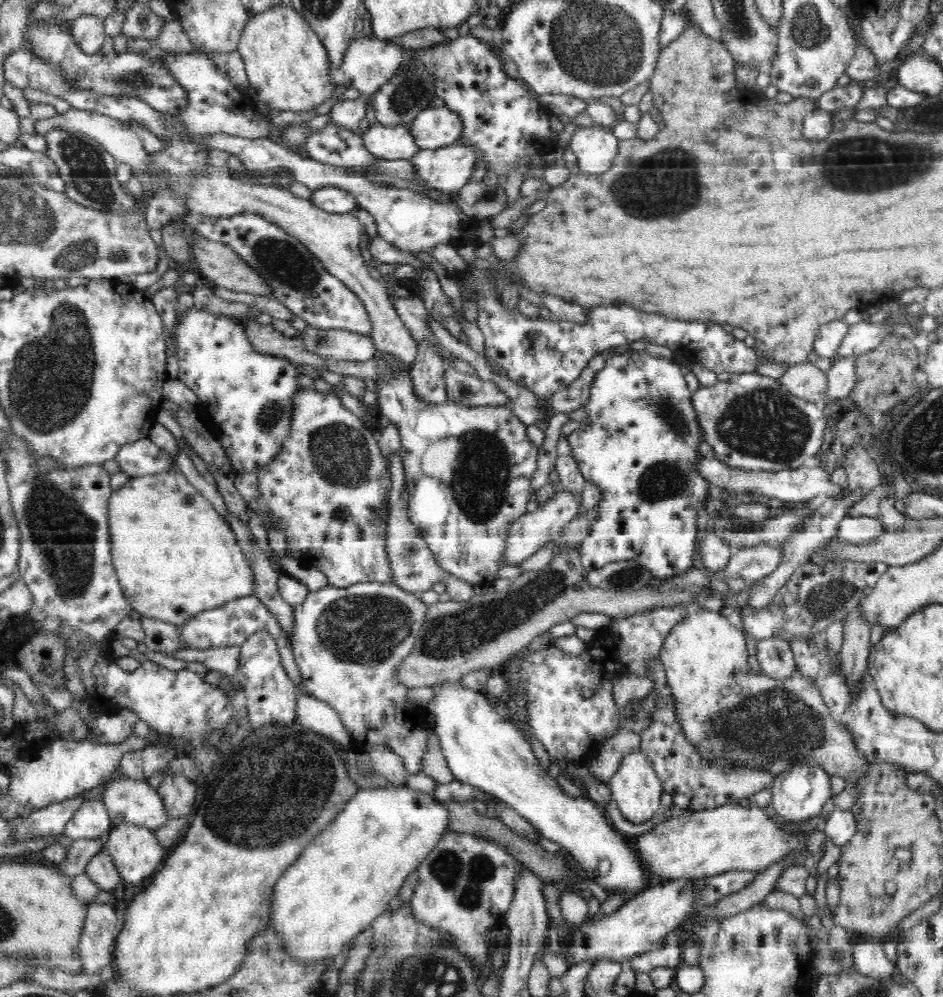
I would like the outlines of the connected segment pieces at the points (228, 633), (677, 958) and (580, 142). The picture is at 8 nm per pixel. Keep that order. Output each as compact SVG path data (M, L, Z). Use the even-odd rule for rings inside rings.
M256 595L230 600L230 602L222 604L220 608L204 610L204 612L200 612L200 614L196 614L196 616L190 616L190 618L186 620L186 624L176 627L178 627L178 631L180 631L182 643L186 641L186 643L190 645L190 648L196 650L210 650L212 648L220 648L220 646L241 645L256 632L267 631L269 636L272 636L272 639L275 640L277 644L281 656L281 663L288 673L288 676L292 679L298 694L308 695L307 692L303 690L303 686L301 686L299 668L297 668L295 658L293 658L293 648L292 645L288 643L288 636L284 633L284 629L280 627L276 615L274 615L270 609L266 608Z
M670 932L664 938L664 944L653 947L650 952L644 955L637 955L629 962L629 966L634 970L650 973L659 967L678 968L683 964L682 947L677 932Z
M600 125L578 127L568 143L580 170L598 175L606 172L618 155L619 139Z

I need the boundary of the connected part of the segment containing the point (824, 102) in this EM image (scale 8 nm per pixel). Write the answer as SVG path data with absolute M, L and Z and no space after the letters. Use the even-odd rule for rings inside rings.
M850 80L847 84L836 85L836 88L824 92L816 101L817 107L832 114L841 108L854 109L860 102L864 91L861 83Z

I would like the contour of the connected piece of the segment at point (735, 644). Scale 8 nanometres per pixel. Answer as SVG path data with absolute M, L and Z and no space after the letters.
M703 607L698 608L694 614L687 613L682 620L678 620L678 624L672 626L672 630L668 632L668 636L664 638L664 644L660 655L662 666L664 667L665 678L667 679L668 692L673 696L675 702L675 712L677 713L677 721L680 723L682 733L689 744L693 744L693 748L701 755L704 763L711 763L712 760L721 760L723 764L732 764L732 767L749 767L761 768L765 772L769 772L771 776L779 776L782 772L788 771L796 765L812 765L818 764L826 769L829 775L842 776L847 782L858 782L868 772L869 763L857 748L852 735L831 715L828 705L824 702L820 690L808 676L795 670L792 675L783 679L775 679L768 677L764 673L752 673L748 669L748 651L746 650L746 637L742 630L734 627L722 613L719 611L710 611Z

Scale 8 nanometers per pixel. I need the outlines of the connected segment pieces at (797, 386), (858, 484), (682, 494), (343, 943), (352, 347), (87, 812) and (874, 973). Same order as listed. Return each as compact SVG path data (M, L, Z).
M807 361L788 367L779 381L792 394L813 402L820 408L828 404L826 398L827 373L818 369L815 364Z
M852 446L844 456L841 466L847 473L850 490L860 488L865 494L882 484L883 477L868 450L860 446Z
M621 351L616 356L610 356L606 360L606 364L602 366L602 370L596 374L594 384L590 388L588 402L586 402L585 410L588 412L588 418L582 422L581 426L566 437L569 446L573 449L575 460L577 460L579 470L583 478L591 484L596 484L601 489L602 498L596 502L597 506L594 508L597 512L598 519L591 523L592 529L590 534L580 544L578 549L581 558L581 563L584 565L585 572L604 568L610 562L621 562L622 560L636 560L636 563L641 564L643 568L647 568L649 574L654 576L654 583L672 579L673 576L684 574L693 566L692 556L694 556L694 549L696 545L697 528L697 504L699 502L705 503L708 496L709 484L704 478L698 475L696 471L696 464L702 456L698 456L698 443L702 441L699 423L693 404L691 403L692 393L686 386L684 381L684 372L682 365L675 361L675 359L668 359L665 357L652 357L648 353L642 352L628 352Z
M390 784L386 788L361 788L360 792L356 792L356 795L348 800L346 807L335 820L330 822L328 827L324 828L324 831L320 832L312 840L311 844L308 844L304 852L295 860L295 864L292 864L284 872L284 875L280 876L280 880L275 885L275 892L272 894L272 924L268 924L268 928L274 929L277 936L280 936L278 932L284 932L284 936L288 936L288 944L292 944L292 952L296 952L296 956L308 956L308 960L324 960L326 956L336 956L347 952L348 946L354 942L356 936L372 924L382 912L386 912L386 908L389 906L388 903L394 896L399 894L400 887L404 880L408 878L408 875L418 869L420 862L436 848L436 844L439 844L440 840L445 835L448 835L449 831L452 831L450 830L450 820L451 816L448 813L448 808L444 807L444 804L436 798L435 794L410 788L406 784L402 784L399 787Z
M308 325L298 337L308 352L332 360L364 362L374 358L378 352L373 339L368 335L346 329L325 329Z
M101 799L84 801L66 824L63 836L67 841L93 839L110 830L112 822Z
M867 939L854 944L854 970L865 976L892 981L897 965L886 958L884 942Z

